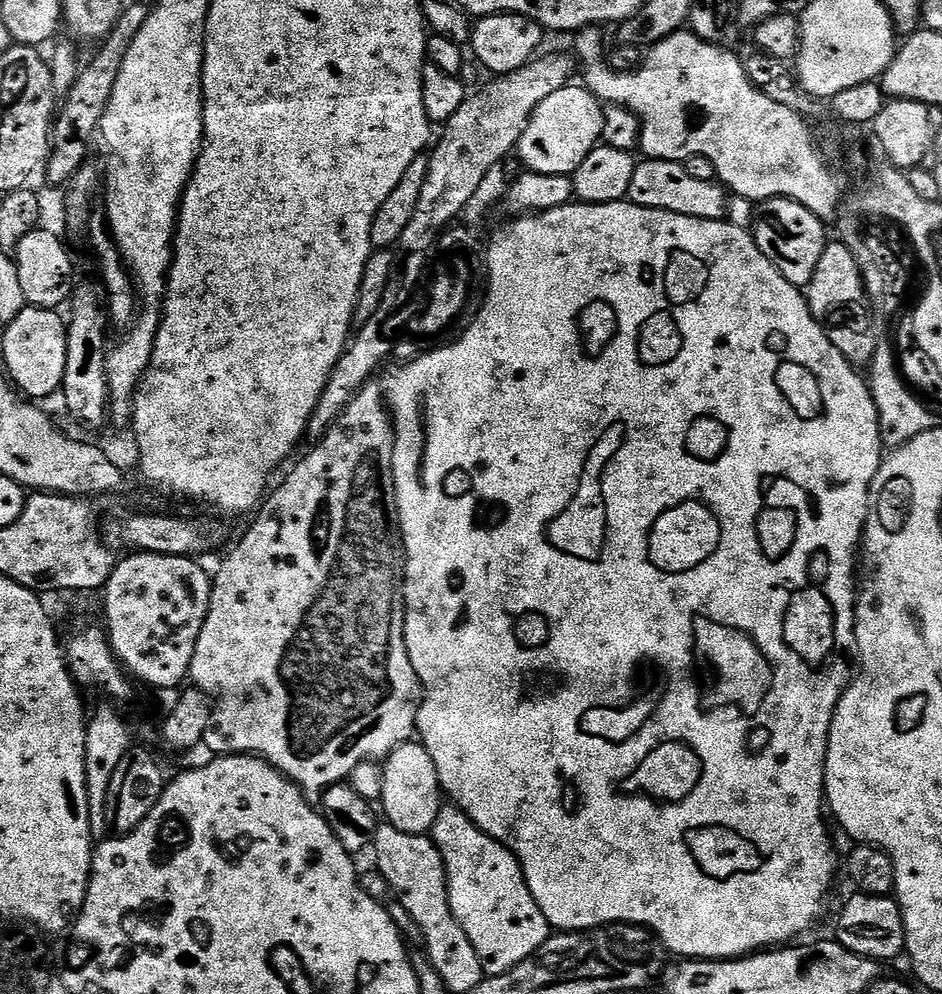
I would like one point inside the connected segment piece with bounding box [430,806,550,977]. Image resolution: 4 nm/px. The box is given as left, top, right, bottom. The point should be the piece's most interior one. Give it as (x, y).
(489, 898)

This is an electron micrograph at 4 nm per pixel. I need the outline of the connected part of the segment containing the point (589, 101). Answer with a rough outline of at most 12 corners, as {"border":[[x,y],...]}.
{"border":[[587,87],[550,94],[518,145],[527,171],[572,176],[602,140]]}

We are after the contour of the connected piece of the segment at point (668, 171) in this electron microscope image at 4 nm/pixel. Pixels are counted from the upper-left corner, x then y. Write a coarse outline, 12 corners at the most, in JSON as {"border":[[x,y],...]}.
{"border":[[641,159],[633,204],[722,220],[729,193],[675,160]]}

